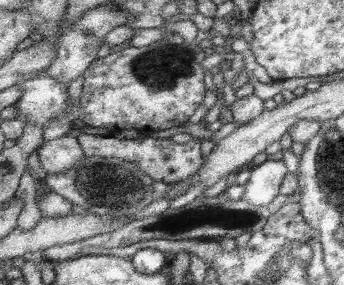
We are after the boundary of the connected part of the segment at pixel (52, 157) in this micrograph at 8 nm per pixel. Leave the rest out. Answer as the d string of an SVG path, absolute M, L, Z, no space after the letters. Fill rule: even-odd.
M73 134L45 142L37 150L37 153L39 153L41 166L47 174L59 174L72 169L86 157Z

